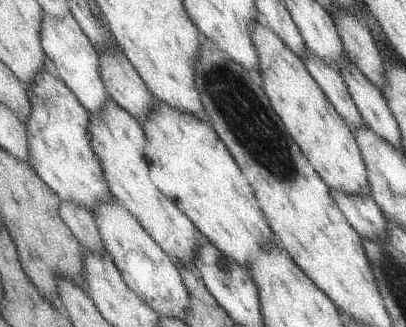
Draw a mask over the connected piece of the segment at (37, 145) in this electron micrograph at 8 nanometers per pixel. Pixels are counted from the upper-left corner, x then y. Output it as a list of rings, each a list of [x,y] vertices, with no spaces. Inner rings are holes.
[[[50,67],[42,70],[42,74],[38,74],[38,78],[34,80],[34,84],[27,88],[28,98],[30,98],[30,114],[26,120],[26,136],[28,136],[28,146],[30,146],[30,162],[29,165],[38,174],[38,177],[60,198],[60,201],[86,208],[92,212],[94,206],[98,206],[100,202],[113,201],[112,194],[108,190],[108,184],[102,172],[102,164],[98,160],[98,156],[94,154],[92,146],[90,146],[90,126],[91,116],[78,102],[76,96],[70,92],[66,84],[55,75]]]

